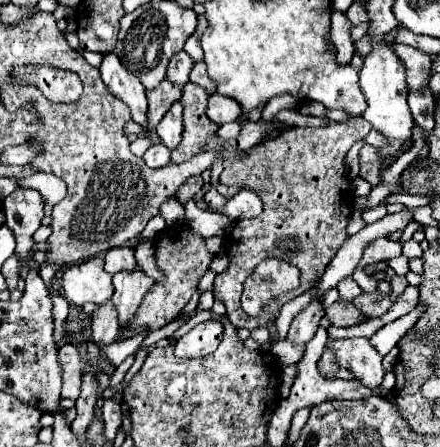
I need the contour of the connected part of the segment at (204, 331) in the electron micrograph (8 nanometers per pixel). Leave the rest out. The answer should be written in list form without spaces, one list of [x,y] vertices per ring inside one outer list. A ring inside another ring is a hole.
[[[203,322],[195,326],[191,332],[187,332],[183,338],[177,340],[175,352],[179,358],[201,358],[209,356],[217,350],[219,342],[223,338],[223,326],[221,322]]]

